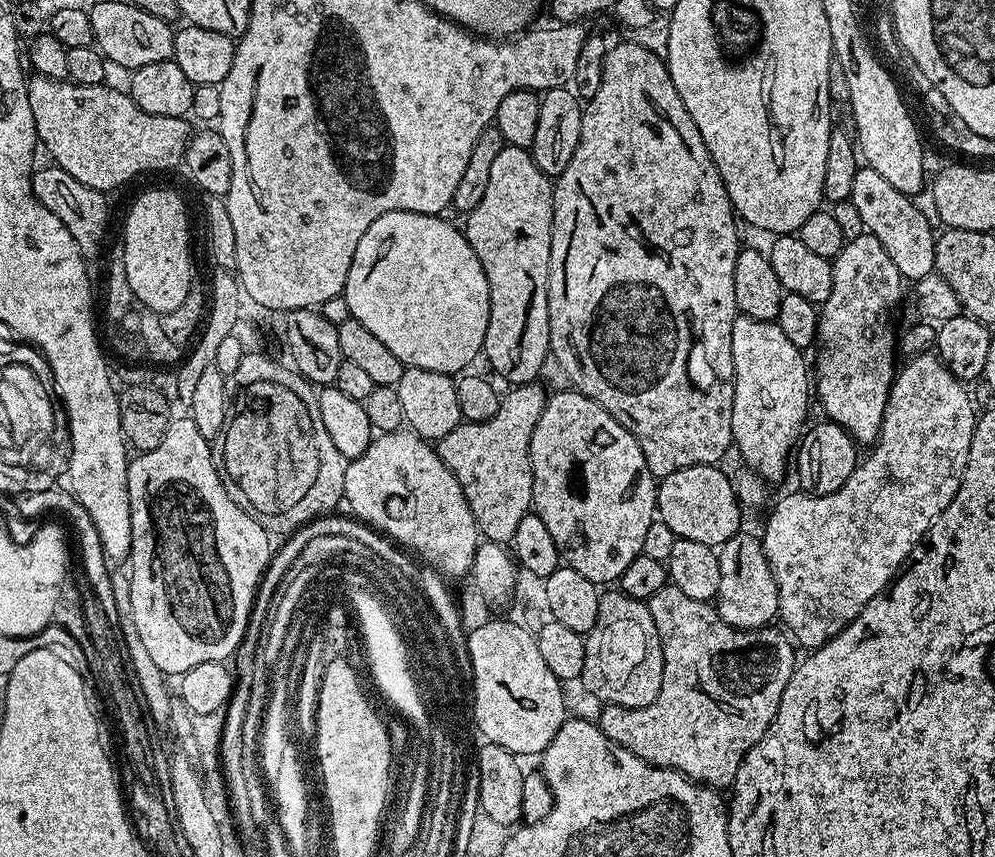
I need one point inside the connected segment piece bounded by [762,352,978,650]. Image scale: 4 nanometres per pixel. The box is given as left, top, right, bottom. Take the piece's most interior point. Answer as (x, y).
(832, 554)

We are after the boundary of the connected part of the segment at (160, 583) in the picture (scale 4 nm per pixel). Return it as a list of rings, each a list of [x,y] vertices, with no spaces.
[[[191,418],[173,419],[166,438],[154,450],[131,457],[128,493],[132,531],[130,603],[135,629],[147,653],[168,678],[179,678],[186,670],[202,666],[202,662],[227,661],[242,642],[256,587],[272,558],[270,534],[226,494],[212,458],[212,444],[198,434],[198,426]]]

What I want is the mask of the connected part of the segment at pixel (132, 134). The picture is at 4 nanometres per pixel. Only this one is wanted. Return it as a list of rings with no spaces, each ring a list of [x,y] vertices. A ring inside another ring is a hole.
[[[33,75],[27,81],[30,98],[30,114],[34,114],[36,139],[52,155],[51,163],[78,178],[82,186],[90,186],[105,194],[112,194],[115,188],[131,182],[143,172],[164,172],[167,168],[180,168],[184,152],[188,148],[190,131],[188,120],[183,116],[146,114],[135,104],[127,92],[119,92],[104,84],[75,84],[65,78],[55,80],[49,76]]]

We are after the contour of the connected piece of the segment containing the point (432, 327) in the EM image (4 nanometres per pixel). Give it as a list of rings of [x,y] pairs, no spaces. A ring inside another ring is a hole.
[[[387,212],[382,214],[382,218],[375,220],[370,226],[370,230],[366,230],[366,234],[362,234],[362,238],[358,242],[358,250],[354,250],[352,255],[350,274],[346,274],[346,286],[342,294],[346,298],[349,317],[362,322],[362,326],[366,326],[366,330],[370,330],[370,334],[374,334],[374,338],[380,339],[388,349],[394,350],[394,354],[398,354],[398,358],[403,364],[435,372],[460,374],[467,369],[464,367],[475,356],[481,355],[486,326],[488,325],[488,315],[490,314],[490,294],[488,293],[486,274],[482,270],[482,262],[478,262],[478,256],[468,247],[468,239],[464,237],[463,231],[457,225],[455,228],[450,221],[443,220],[444,218],[440,214],[427,216],[417,212]]]

